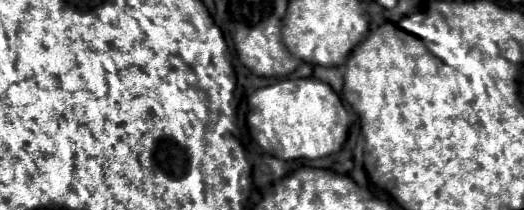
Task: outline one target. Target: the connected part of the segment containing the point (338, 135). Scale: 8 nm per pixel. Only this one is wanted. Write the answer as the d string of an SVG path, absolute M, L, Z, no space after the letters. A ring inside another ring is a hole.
M287 78L259 88L248 97L247 128L253 140L275 158L284 161L323 158L339 152L347 140L347 130L337 118L337 100L333 88L321 80Z

